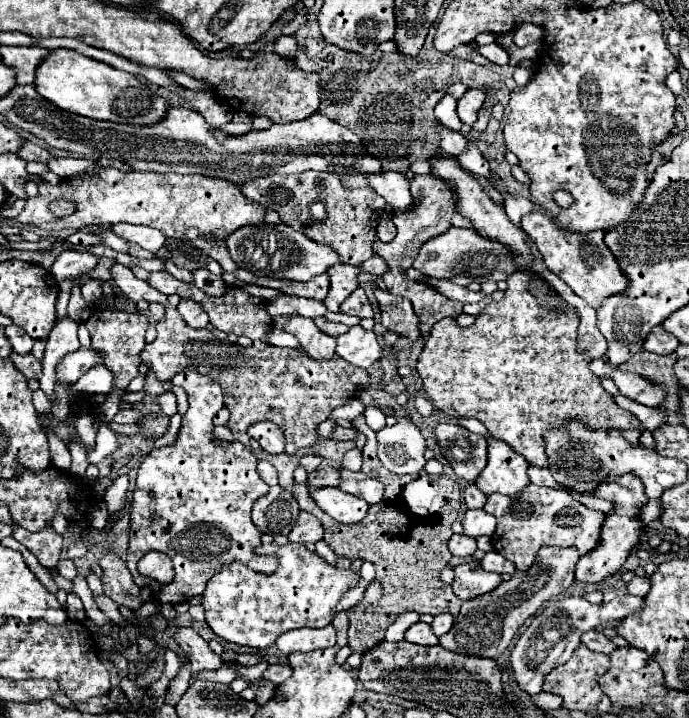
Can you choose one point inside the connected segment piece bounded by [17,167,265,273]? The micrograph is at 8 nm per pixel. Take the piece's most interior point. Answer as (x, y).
(204, 210)

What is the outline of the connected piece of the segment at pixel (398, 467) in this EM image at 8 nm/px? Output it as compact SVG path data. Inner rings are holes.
M401 419L393 427L383 427L377 431L377 453L385 469L393 473L419 473L425 465L425 439L419 429Z

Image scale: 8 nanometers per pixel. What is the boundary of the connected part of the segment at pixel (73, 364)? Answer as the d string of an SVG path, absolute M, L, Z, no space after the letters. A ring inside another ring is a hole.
M79 349L75 353L69 353L65 355L59 365L57 365L57 379L55 383L57 385L63 385L63 387L71 387L77 383L77 379L87 373L95 363L101 363L101 357L93 351L93 349Z

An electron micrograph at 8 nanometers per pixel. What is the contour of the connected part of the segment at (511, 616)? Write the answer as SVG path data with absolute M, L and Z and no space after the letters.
M553 547L541 549L539 561L535 561L533 567L527 573L523 573L523 577L513 577L511 581L499 583L493 591L485 595L463 601L459 611L459 623L455 619L451 631L439 637L439 645L463 655L477 657L501 655L511 645L513 637L517 635L525 619L535 615L545 601L563 593L573 583L577 561L579 561L577 549L553 549Z

